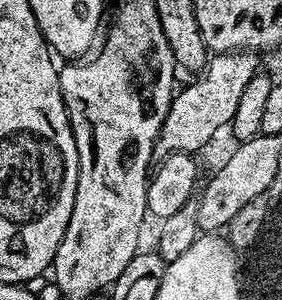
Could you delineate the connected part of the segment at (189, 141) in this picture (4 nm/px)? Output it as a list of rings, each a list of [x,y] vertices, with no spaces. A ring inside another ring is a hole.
[[[255,51],[214,54],[202,70],[203,78],[185,86],[183,90],[180,88],[174,94],[171,109],[163,120],[163,127],[155,144],[154,156],[162,159],[174,153],[198,154],[198,149],[205,148],[222,125],[223,128],[230,126],[237,111],[237,103],[241,103],[241,94],[260,72],[259,57],[260,54]]]

